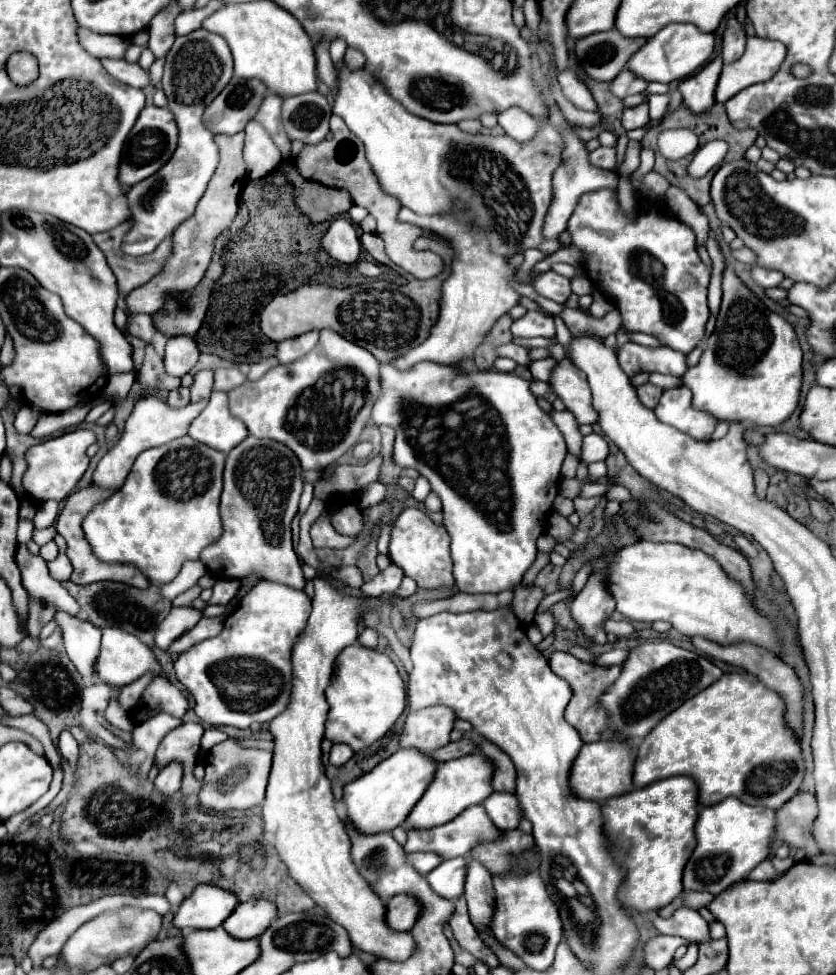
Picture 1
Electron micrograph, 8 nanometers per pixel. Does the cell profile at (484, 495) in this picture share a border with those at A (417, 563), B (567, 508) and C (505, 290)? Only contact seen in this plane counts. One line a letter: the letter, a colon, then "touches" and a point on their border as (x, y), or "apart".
A: touches (449, 552)
B: touches (553, 502)
C: touches (424, 360)

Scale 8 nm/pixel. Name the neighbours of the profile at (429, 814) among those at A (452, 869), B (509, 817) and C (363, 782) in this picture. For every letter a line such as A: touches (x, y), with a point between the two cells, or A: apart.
A: apart
B: touches (487, 796)
C: touches (421, 794)

